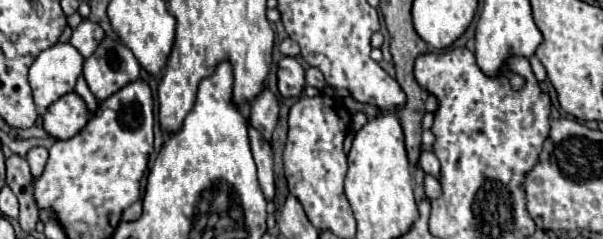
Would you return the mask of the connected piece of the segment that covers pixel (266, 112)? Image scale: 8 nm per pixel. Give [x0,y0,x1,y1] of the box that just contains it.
[249,91,279,143]

